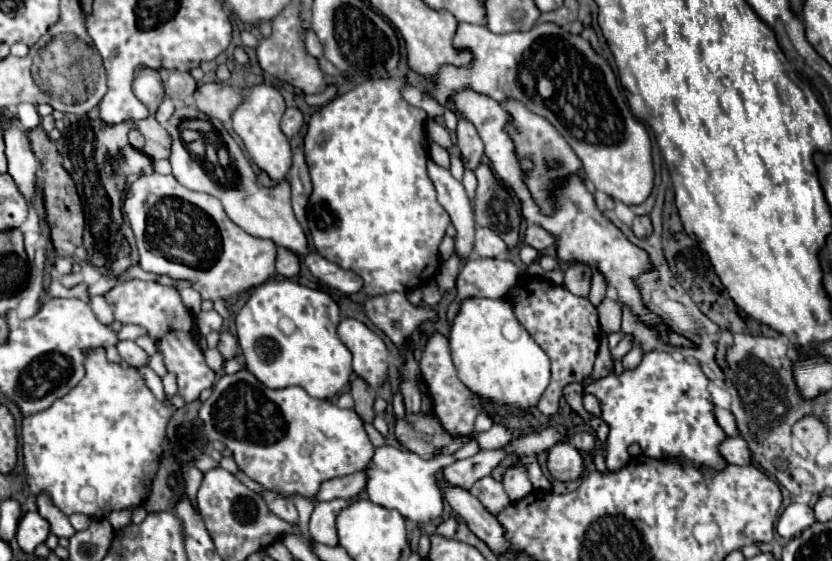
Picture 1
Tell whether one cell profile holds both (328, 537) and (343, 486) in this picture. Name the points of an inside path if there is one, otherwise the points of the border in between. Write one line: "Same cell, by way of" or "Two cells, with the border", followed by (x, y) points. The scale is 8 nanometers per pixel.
Two cells, with the border (316, 501), (333, 501), (337, 498), (349, 499), (352, 501)

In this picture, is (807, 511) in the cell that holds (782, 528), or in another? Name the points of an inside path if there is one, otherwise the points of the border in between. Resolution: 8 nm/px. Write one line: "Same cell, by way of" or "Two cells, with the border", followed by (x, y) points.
Same cell, by way of (792, 517)

